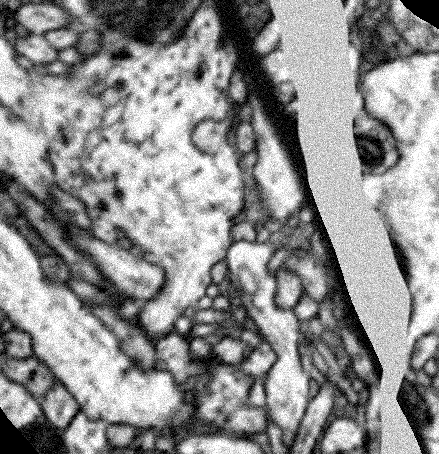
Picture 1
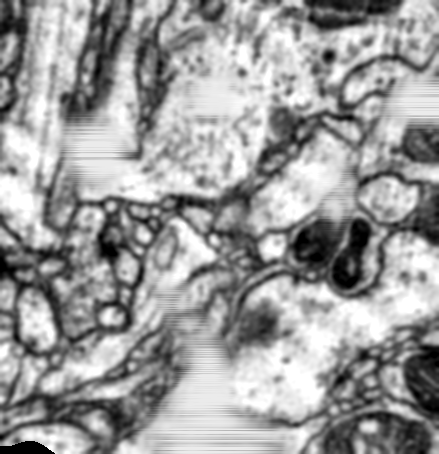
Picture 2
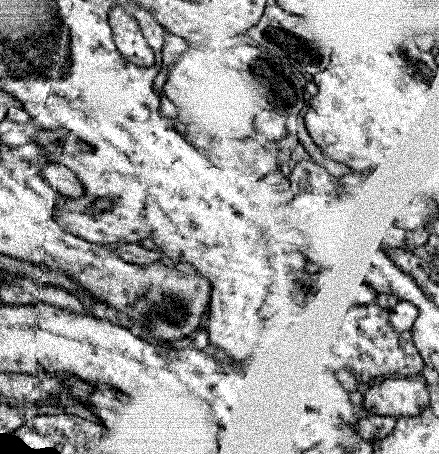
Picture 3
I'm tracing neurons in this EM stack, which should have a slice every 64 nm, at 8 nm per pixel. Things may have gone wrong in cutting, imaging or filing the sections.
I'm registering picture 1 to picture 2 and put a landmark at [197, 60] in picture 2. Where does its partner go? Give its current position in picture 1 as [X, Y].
[103, 171]

